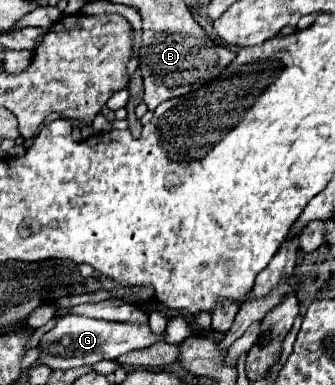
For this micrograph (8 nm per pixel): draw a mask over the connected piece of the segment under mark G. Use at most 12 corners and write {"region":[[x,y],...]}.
{"region":[[65,315],[37,361],[83,367],[145,349],[149,325]]}

